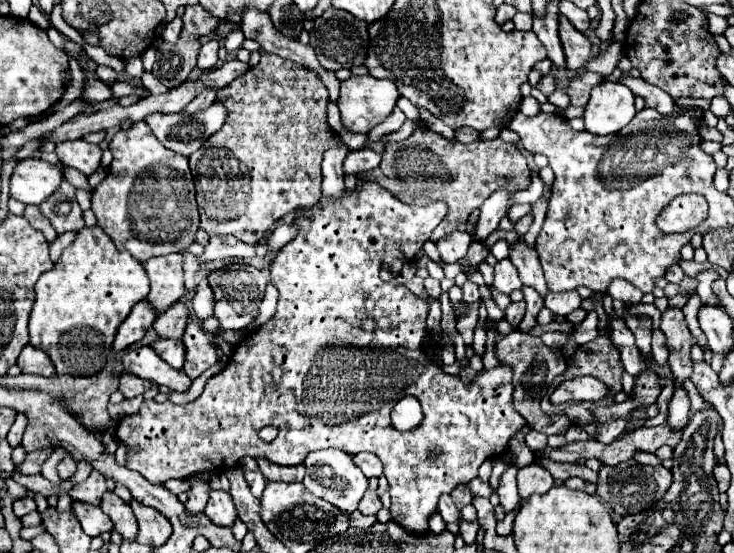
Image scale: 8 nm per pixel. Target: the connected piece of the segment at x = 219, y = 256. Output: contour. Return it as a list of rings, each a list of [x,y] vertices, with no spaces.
[[[211,236],[205,252],[197,258],[201,264],[213,260],[247,260],[253,258],[257,244],[241,244],[235,236]]]

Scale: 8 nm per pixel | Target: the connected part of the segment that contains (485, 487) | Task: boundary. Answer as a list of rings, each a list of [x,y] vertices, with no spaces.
[[[479,477],[474,478],[469,483],[471,493],[481,497],[489,498],[493,493],[490,485],[479,480]]]

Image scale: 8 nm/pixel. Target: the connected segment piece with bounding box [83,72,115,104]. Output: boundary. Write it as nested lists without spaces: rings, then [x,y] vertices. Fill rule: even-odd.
[[[87,72],[87,76],[89,76],[87,78],[87,90],[83,92],[83,98],[85,100],[91,100],[91,104],[99,104],[99,102],[105,102],[105,100],[113,100],[115,98],[113,96],[113,90],[107,84],[95,80],[91,72]]]

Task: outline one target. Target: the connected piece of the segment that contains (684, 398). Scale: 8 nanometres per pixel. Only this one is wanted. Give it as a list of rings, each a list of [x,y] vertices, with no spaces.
[[[675,388],[675,396],[669,402],[669,424],[673,428],[683,428],[689,420],[689,396],[683,388]]]

